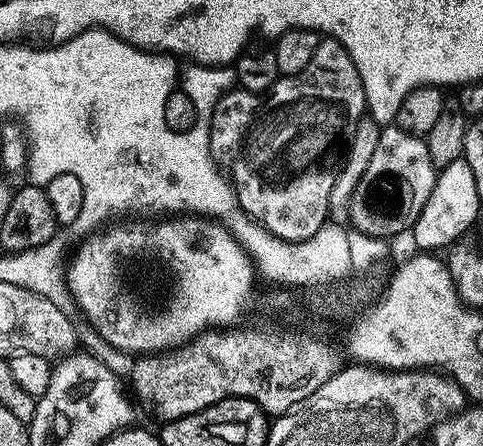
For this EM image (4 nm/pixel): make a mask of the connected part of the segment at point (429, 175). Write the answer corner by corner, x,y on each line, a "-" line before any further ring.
396,124
386,125
372,153
371,164
355,190
350,208
352,229
386,240
404,230
412,230
435,188
438,173
439,167
431,160
424,137
402,130

